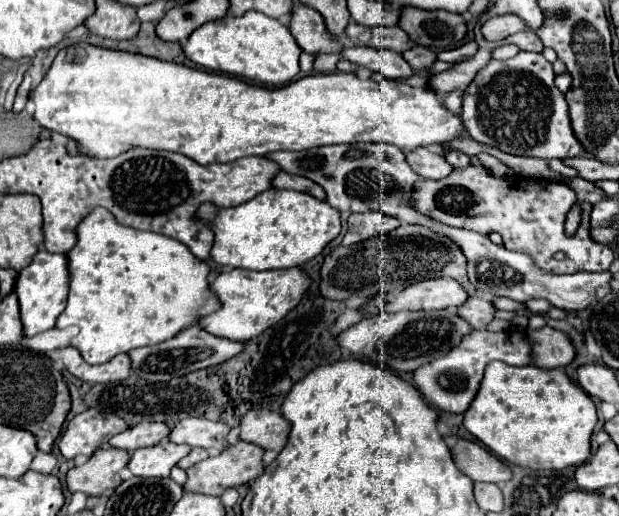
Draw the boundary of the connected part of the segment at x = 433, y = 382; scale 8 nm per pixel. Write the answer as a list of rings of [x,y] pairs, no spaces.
[[[486,329],[472,331],[464,335],[462,341],[454,345],[444,357],[418,367],[418,371],[414,371],[414,383],[430,407],[434,407],[436,411],[458,415],[458,413],[464,413],[470,407],[472,399],[476,397],[484,367],[490,361],[502,361],[506,365],[522,367],[532,363],[530,353],[532,349],[528,347],[528,337],[520,329],[506,329],[500,333],[492,333]]]

